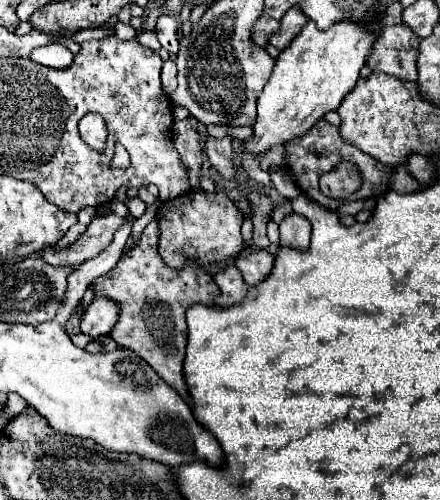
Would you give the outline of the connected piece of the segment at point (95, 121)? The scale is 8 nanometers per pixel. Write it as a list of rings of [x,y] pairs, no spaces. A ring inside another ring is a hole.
[[[96,113],[84,115],[84,117],[80,119],[80,137],[82,137],[84,143],[88,143],[92,149],[104,151],[104,147],[106,147],[106,137],[108,137],[104,119],[102,119],[100,115],[96,115]]]

